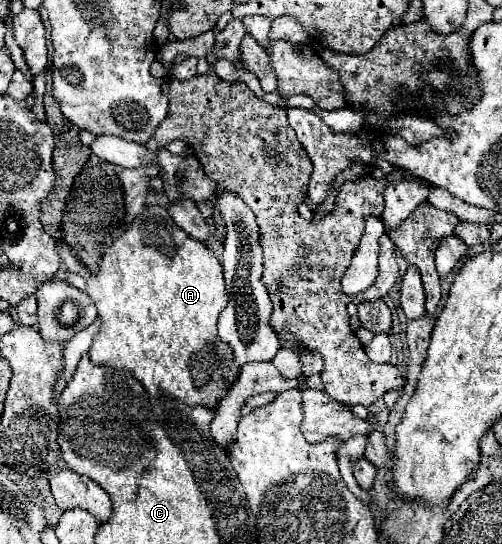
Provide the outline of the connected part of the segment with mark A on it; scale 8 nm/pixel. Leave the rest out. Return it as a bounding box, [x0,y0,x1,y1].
[82,206,240,410]

